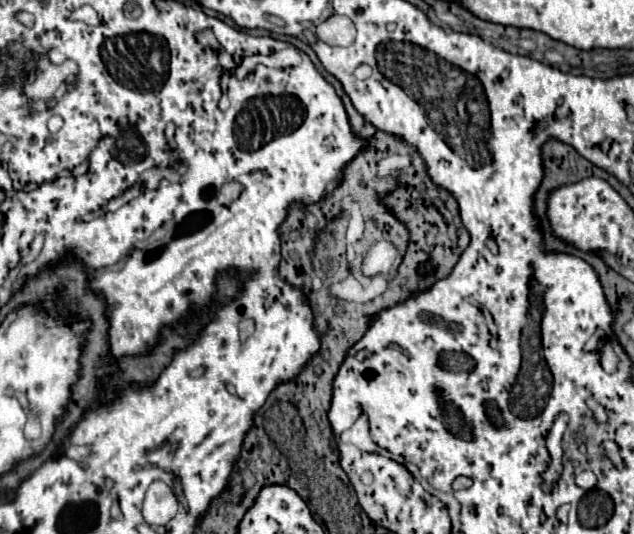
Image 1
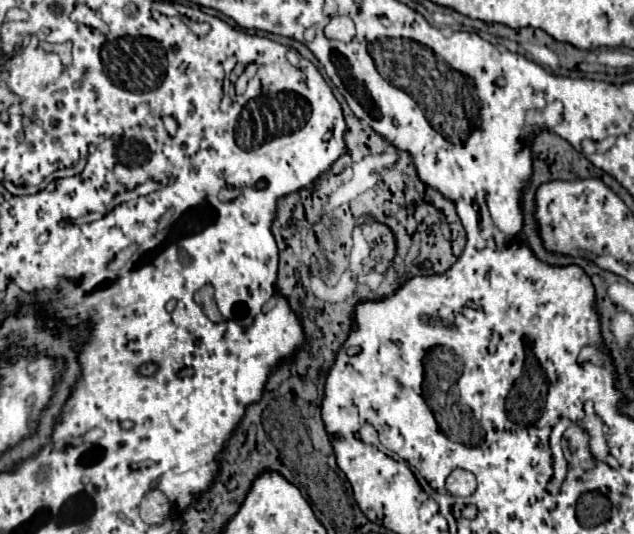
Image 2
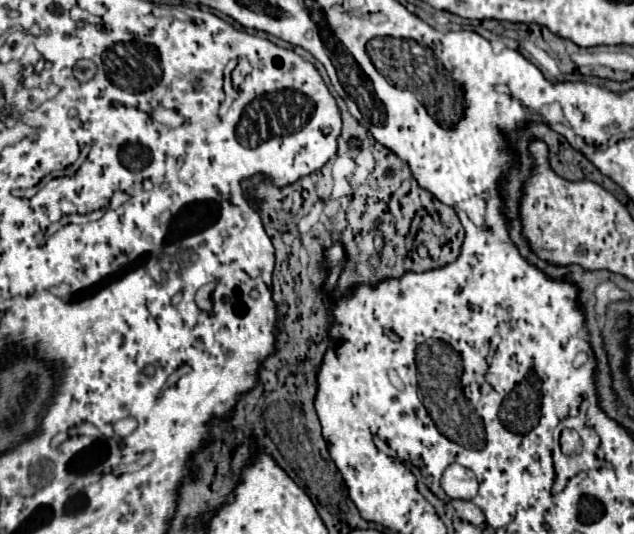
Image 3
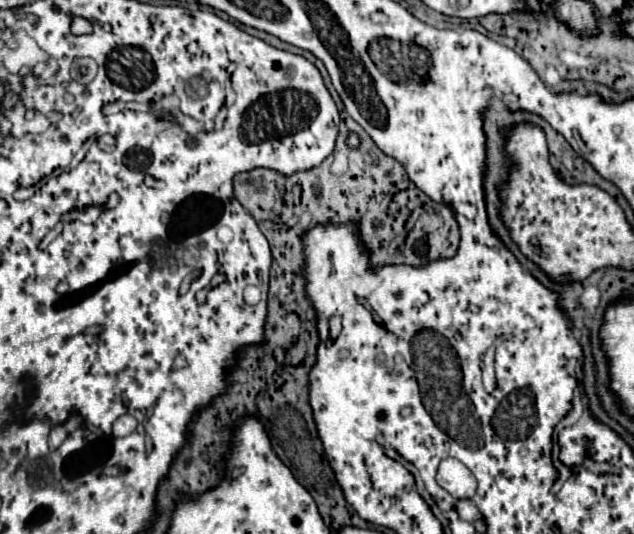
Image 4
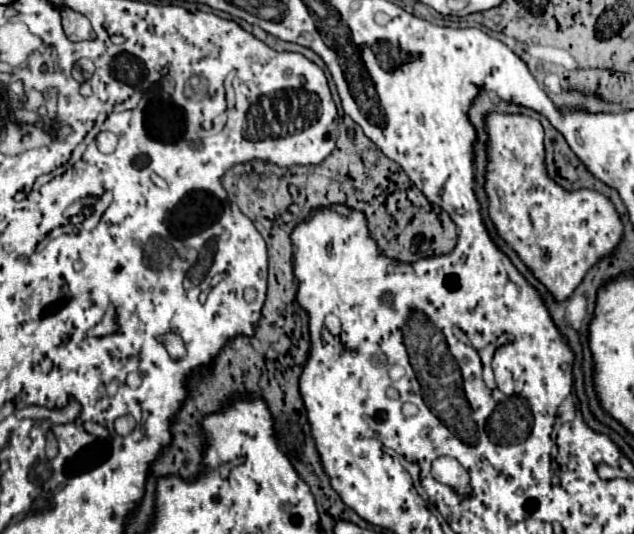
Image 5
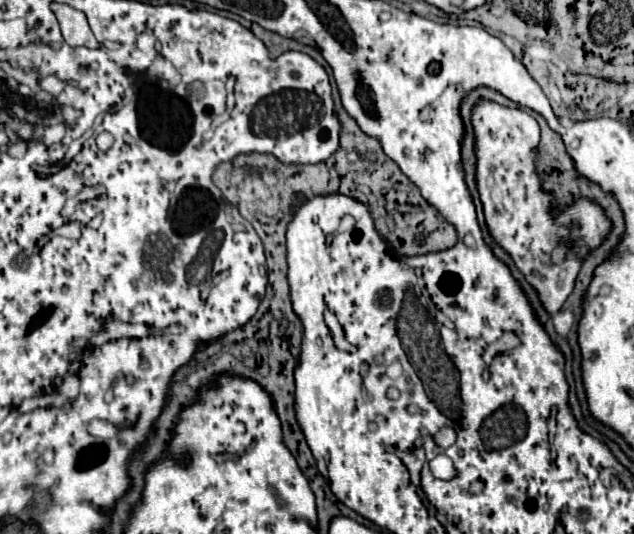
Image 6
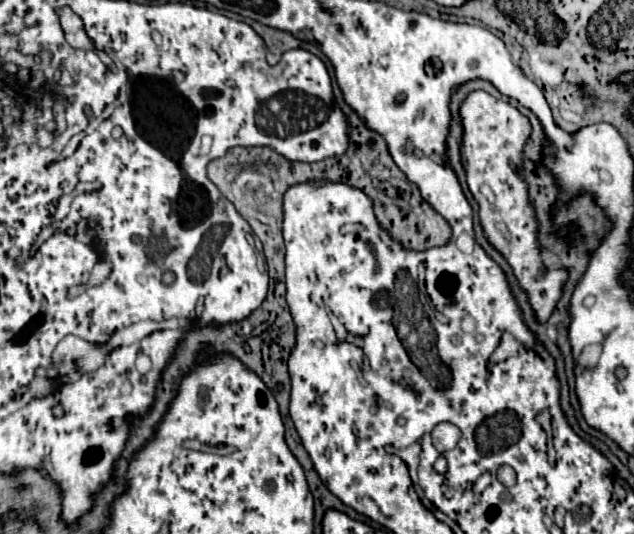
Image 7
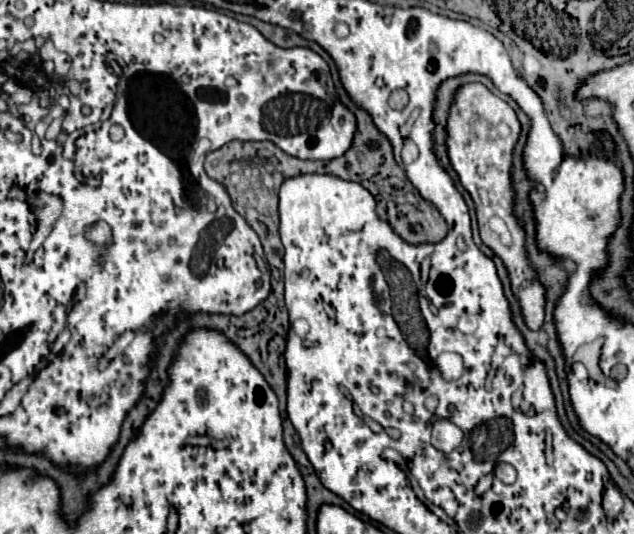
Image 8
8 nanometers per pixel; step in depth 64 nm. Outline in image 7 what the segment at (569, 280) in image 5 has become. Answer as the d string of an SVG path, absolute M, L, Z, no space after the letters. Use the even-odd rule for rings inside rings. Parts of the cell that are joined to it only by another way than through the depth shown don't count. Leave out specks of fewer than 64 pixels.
M484 90L468 94L460 106L462 118L462 146L460 160L466 172L466 184L480 206L478 216L486 240L508 260L518 280L518 286L526 292L530 308L534 310L536 322L544 324L566 282L566 270L548 270L542 264L538 248L538 222L534 208L528 202L528 188L520 174L520 154L526 138L530 136L530 122L508 102L496 100ZM498 222L506 224L506 232L498 228Z

